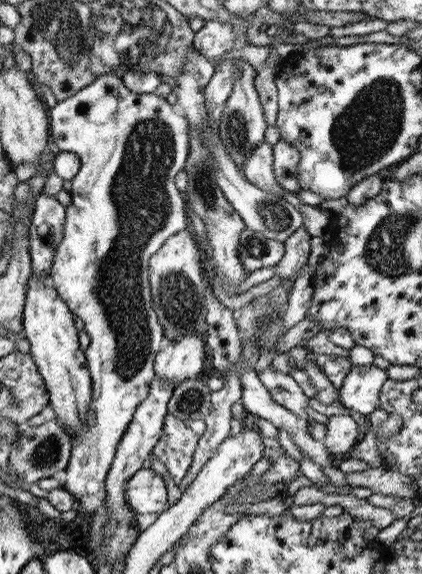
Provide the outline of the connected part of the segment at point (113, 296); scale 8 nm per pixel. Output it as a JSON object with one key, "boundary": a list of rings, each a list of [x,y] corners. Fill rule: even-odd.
{"boundary":[[[111,73],[95,77],[90,84],[78,90],[76,94],[72,94],[71,97],[65,98],[64,100],[57,102],[53,107],[48,108],[47,115],[49,117],[48,136],[53,151],[71,152],[76,154],[78,159],[80,159],[80,168],[78,168],[78,172],[70,179],[70,190],[68,191],[70,204],[64,208],[65,218],[61,239],[60,242],[58,242],[58,245],[56,245],[56,249],[54,249],[48,278],[52,287],[56,289],[58,297],[68,305],[70,312],[76,314],[76,316],[82,320],[82,324],[84,324],[83,332],[89,336],[89,346],[83,354],[87,363],[89,377],[91,378],[90,403],[88,404],[88,409],[86,409],[82,433],[78,433],[76,439],[73,440],[69,462],[61,473],[64,490],[68,491],[68,493],[72,495],[72,498],[74,498],[72,509],[75,510],[77,518],[83,518],[84,515],[92,516],[96,508],[102,504],[102,500],[105,496],[104,480],[110,469],[113,457],[115,456],[116,444],[121,440],[122,434],[124,434],[139,403],[143,402],[144,398],[147,396],[150,382],[155,377],[155,373],[153,372],[153,361],[155,355],[160,350],[162,342],[165,340],[163,327],[158,323],[156,311],[152,309],[152,301],[150,301],[147,262],[160,248],[160,245],[166,238],[189,227],[188,219],[186,217],[185,195],[174,187],[174,176],[184,168],[184,162],[186,162],[186,158],[188,158],[189,124],[183,116],[178,116],[174,113],[172,105],[170,105],[166,99],[157,96],[154,93],[133,93],[128,90],[128,88],[124,87],[121,78],[118,78]]]}

